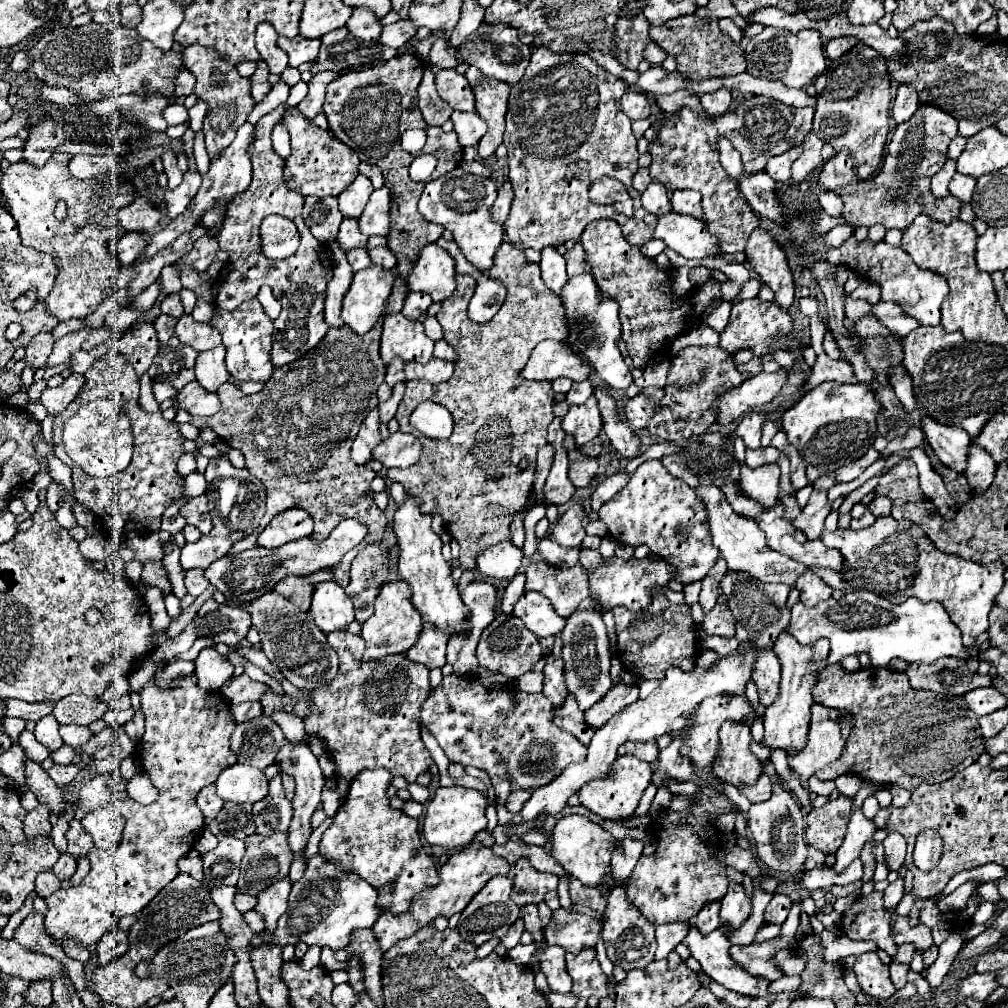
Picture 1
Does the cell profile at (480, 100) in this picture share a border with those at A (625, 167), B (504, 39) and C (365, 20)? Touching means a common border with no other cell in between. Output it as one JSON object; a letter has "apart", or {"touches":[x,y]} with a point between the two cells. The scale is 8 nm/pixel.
{"A":{"touches":[507,105]},"B":{"touches":[488,76]},"C":"apart"}

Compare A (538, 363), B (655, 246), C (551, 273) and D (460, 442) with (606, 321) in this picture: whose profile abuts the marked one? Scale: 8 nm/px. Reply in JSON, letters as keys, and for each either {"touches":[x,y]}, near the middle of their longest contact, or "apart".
{"A":{"touches":[580,356]},"B":"apart","C":{"touches":[563,287]},"D":{"touches":[565,319]}}

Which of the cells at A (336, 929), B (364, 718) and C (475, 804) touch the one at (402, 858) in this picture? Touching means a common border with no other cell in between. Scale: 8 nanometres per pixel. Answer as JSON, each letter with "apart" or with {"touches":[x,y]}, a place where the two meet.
{"A":{"touches":[355,874]},"B":{"touches":[372,768]},"C":{"touches":[421,834]}}

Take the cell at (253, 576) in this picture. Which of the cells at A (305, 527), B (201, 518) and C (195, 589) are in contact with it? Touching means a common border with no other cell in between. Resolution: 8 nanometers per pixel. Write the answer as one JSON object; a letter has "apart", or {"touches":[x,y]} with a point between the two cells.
{"A":{"touches":[282,544]},"B":"apart","C":{"touches":[206,577]}}

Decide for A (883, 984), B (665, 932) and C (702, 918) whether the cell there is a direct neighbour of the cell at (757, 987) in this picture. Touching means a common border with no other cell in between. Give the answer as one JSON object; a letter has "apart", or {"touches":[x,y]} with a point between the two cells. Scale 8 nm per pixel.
{"A":"apart","B":{"touches":[687,933]},"C":{"touches":[701,933]}}

